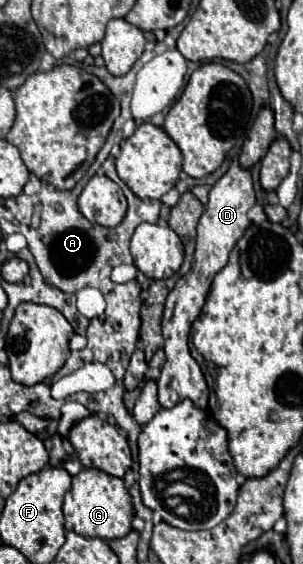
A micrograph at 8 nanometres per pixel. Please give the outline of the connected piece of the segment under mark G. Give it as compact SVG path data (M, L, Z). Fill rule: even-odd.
M82 469L72 477L72 489L64 497L66 529L84 537L120 539L132 531L132 497L120 477L112 477L100 469Z

